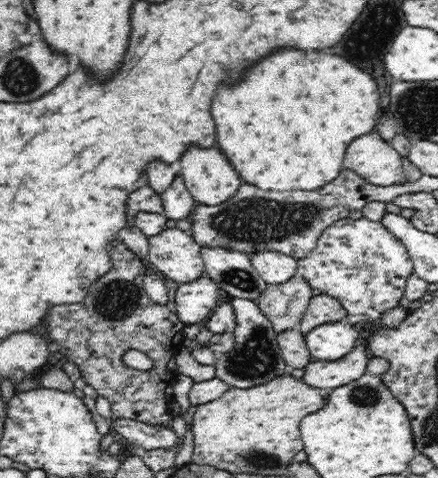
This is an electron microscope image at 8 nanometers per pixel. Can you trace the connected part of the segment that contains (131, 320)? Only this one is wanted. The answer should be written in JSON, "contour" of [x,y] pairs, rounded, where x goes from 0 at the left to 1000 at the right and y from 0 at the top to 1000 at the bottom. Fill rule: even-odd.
{"contour":[[[267,500],[249,506],[244,523],[256,542],[256,565],[231,584],[221,584],[221,592],[212,592],[203,615],[183,634],[116,642],[100,669],[107,676],[103,692],[114,703],[112,713],[130,715],[139,728],[153,732],[158,753],[171,762],[187,785],[185,803],[210,805],[224,826],[249,839],[260,877],[304,877],[336,887],[390,891],[386,845],[397,837],[393,805],[400,789],[395,776],[381,774],[381,759],[395,755],[404,738],[422,728],[422,713],[427,713],[418,695],[425,680],[404,661],[400,617],[411,596],[393,592],[390,586],[377,586],[386,603],[384,634],[354,634],[329,605],[333,577],[322,540],[313,540],[308,529]],[[295,730],[326,734],[352,755],[352,770],[317,776],[281,766],[276,747]]]}

